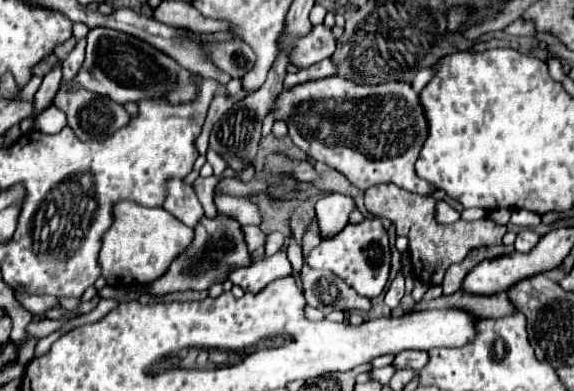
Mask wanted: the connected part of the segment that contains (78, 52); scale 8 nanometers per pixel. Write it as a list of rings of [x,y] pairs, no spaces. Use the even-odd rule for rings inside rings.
[[[85,38],[77,40],[75,48],[71,50],[71,54],[69,54],[69,56],[65,58],[65,62],[63,62],[63,80],[65,80],[65,82],[69,82],[69,80],[79,72],[83,60],[85,60]]]

